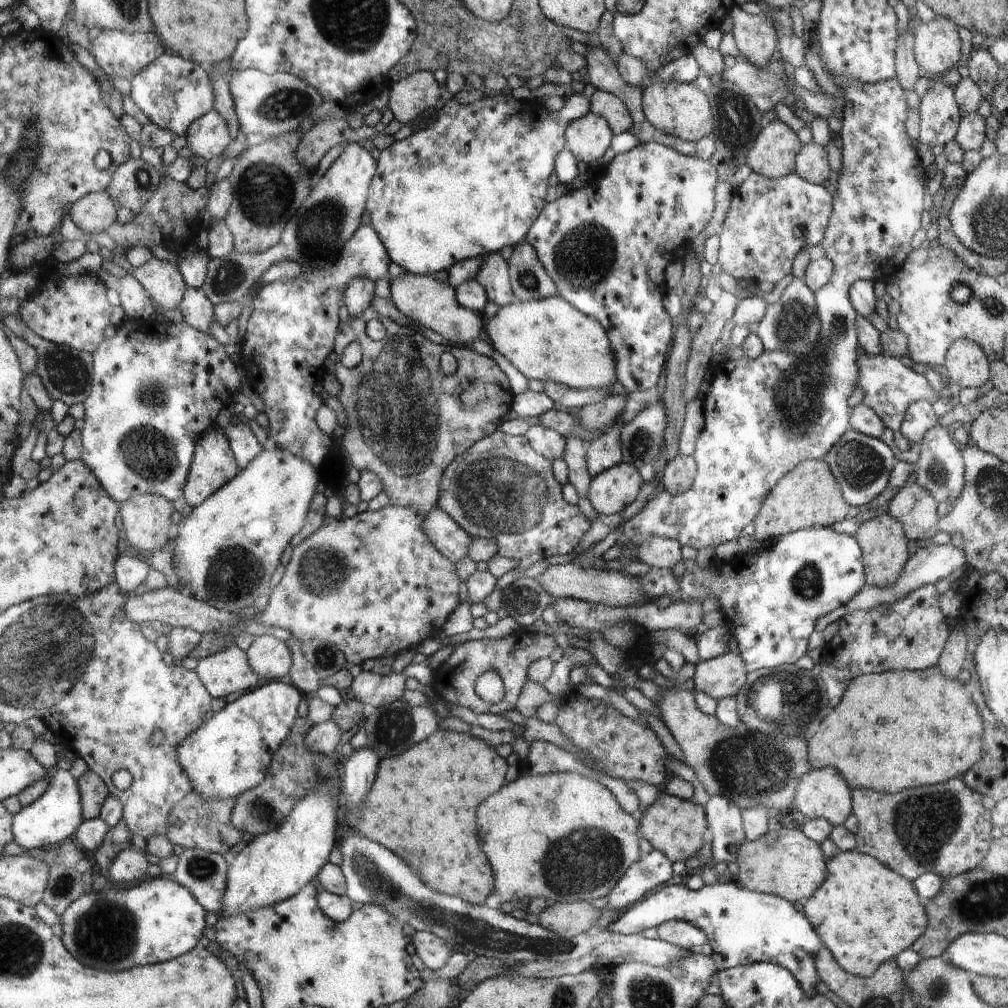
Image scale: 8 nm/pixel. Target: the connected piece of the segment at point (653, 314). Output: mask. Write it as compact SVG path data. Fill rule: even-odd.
M654 141L649 144L637 145L629 152L618 154L608 165L593 171L590 174L588 186L584 186L580 190L568 189L555 202L548 202L547 207L543 208L542 214L535 221L525 240L534 248L538 261L548 272L549 278L556 284L559 296L585 316L594 317L608 333L612 350L615 352L618 382L627 393L643 392L653 387L658 388L656 382L658 382L658 378L661 378L660 374L662 374L662 368L664 368L670 344L673 344L672 334L675 334L675 332L672 332L672 320L668 324L668 314L662 305L664 296L668 294L663 275L667 265L676 259L676 248L680 248L681 245L686 246L686 242L693 240L700 234L712 219L716 205L714 190L717 182L718 170L709 161L702 160L694 155L679 154L674 149L657 144Z

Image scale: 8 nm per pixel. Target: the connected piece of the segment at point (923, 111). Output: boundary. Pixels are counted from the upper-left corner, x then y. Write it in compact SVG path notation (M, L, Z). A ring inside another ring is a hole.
M942 78L922 96L919 114L918 142L926 146L945 146L955 141L962 113L954 97L954 90Z

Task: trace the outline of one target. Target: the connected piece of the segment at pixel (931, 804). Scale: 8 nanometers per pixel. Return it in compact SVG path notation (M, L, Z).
M956 778L956 780L948 780L948 784L936 784L936 786L924 786L924 788L914 788L914 790L908 790L908 792L898 792L898 794L880 794L880 792L871 790L856 788L852 791L853 796L853 811L858 819L858 832L855 834L857 841L856 851L860 853L866 853L875 857L878 861L882 862L887 868L890 868L893 872L899 874L899 876L907 877L908 880L914 881L919 879L920 875L925 873L936 874L941 879L954 878L959 875L963 875L967 871L975 870L987 857L987 853L990 851L993 837L990 836L990 830L992 830L991 824L991 812L984 810L984 806L980 804L982 796L976 792L969 790L962 778Z

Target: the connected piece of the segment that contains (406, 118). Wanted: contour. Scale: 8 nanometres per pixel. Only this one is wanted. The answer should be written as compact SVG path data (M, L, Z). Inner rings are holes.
M417 71L390 87L388 108L395 119L408 123L438 102L440 88L429 71Z

